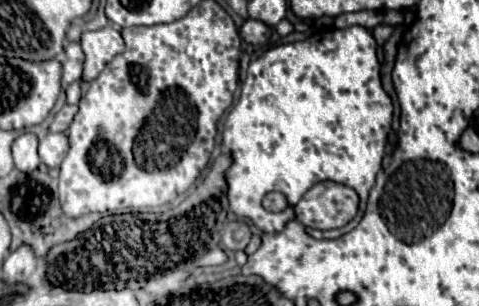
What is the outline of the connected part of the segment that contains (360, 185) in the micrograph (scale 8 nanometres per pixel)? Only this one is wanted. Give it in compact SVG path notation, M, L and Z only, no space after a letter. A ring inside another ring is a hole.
M349 26L345 30L327 30L315 34L309 40L275 46L249 64L247 80L241 86L241 98L231 108L225 128L223 146L229 146L233 154L233 164L227 172L227 196L229 206L239 218L251 218L263 232L281 232L287 222L295 218L295 204L301 200L313 184L323 180L333 180L353 188L361 196L359 216L349 224L355 228L365 212L367 194L375 184L375 176L381 170L381 158L385 154L387 136L391 132L391 98L381 86L377 44L363 26ZM267 192L283 192L289 206L279 212L267 212L261 200Z

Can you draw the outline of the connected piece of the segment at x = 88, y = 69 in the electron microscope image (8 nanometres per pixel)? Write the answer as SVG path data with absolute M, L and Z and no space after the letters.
M107 26L95 32L83 32L81 46L85 52L85 68L83 68L83 80L95 80L101 70L125 50L125 42L121 38L121 32Z

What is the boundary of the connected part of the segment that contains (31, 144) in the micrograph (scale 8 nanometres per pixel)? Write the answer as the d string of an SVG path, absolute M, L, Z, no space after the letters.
M31 132L21 134L13 144L13 160L21 172L33 172L41 164L37 154L37 136Z

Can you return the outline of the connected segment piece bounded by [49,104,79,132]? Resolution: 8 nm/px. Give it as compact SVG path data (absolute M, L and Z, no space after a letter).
M65 104L53 118L53 124L49 126L51 132L67 132L69 124L73 122L73 116L77 114L77 106L71 106L71 104Z

